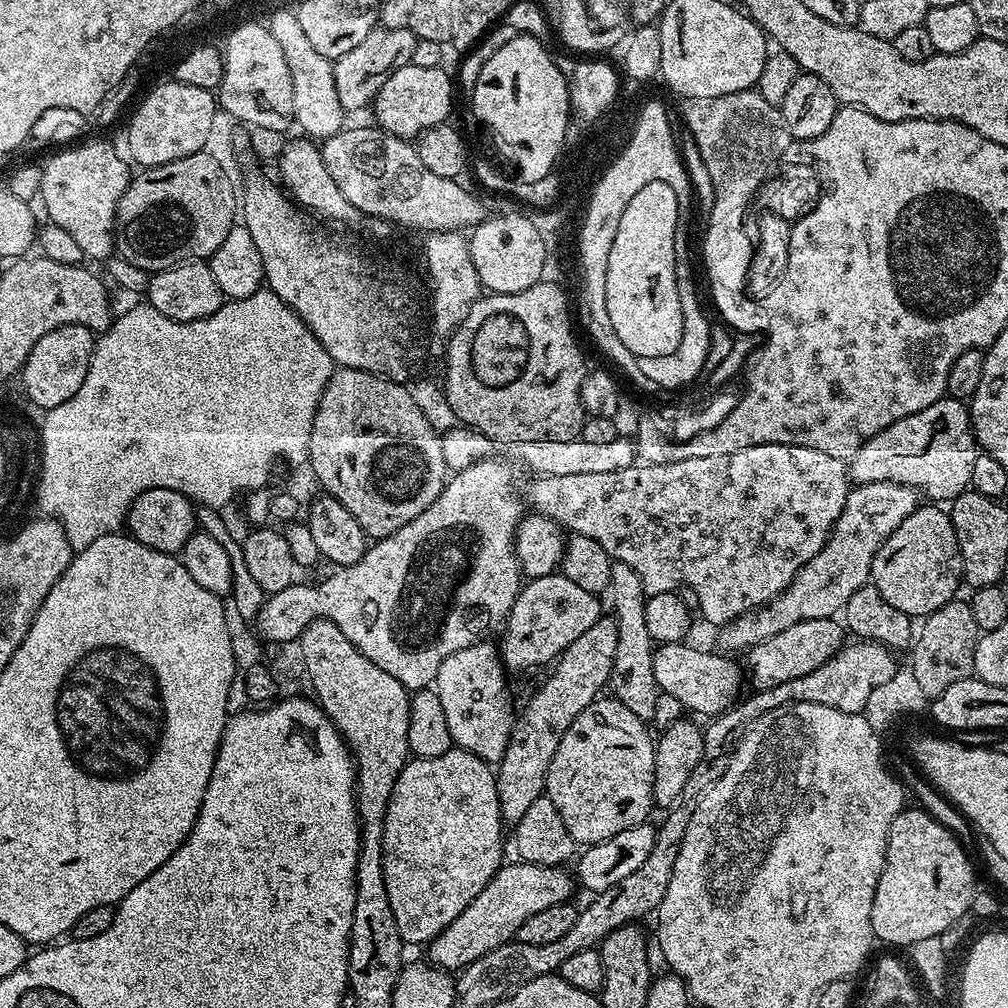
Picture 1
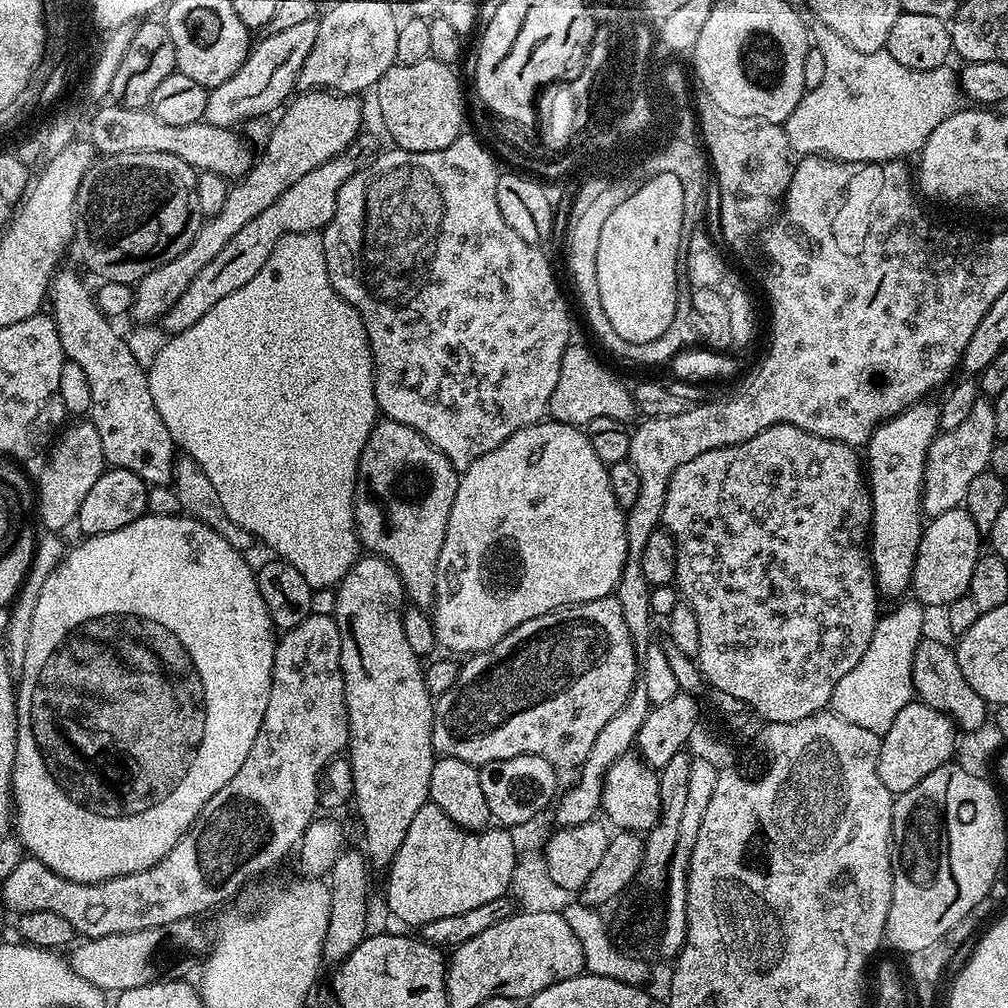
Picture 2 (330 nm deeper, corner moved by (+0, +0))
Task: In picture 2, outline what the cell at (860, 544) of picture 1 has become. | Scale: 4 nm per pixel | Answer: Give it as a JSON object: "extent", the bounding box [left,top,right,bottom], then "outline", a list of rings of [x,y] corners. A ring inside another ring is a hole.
{"extent":[922,398,997,517],"outline":[[[977,398],[974,410],[970,410],[969,416],[957,428],[949,432],[940,432],[933,438],[924,471],[922,512],[925,517],[946,514],[946,510],[954,510],[963,505],[966,490],[970,490],[970,482],[974,482],[978,474],[988,471],[990,450],[997,442],[994,406],[988,398]]]}

